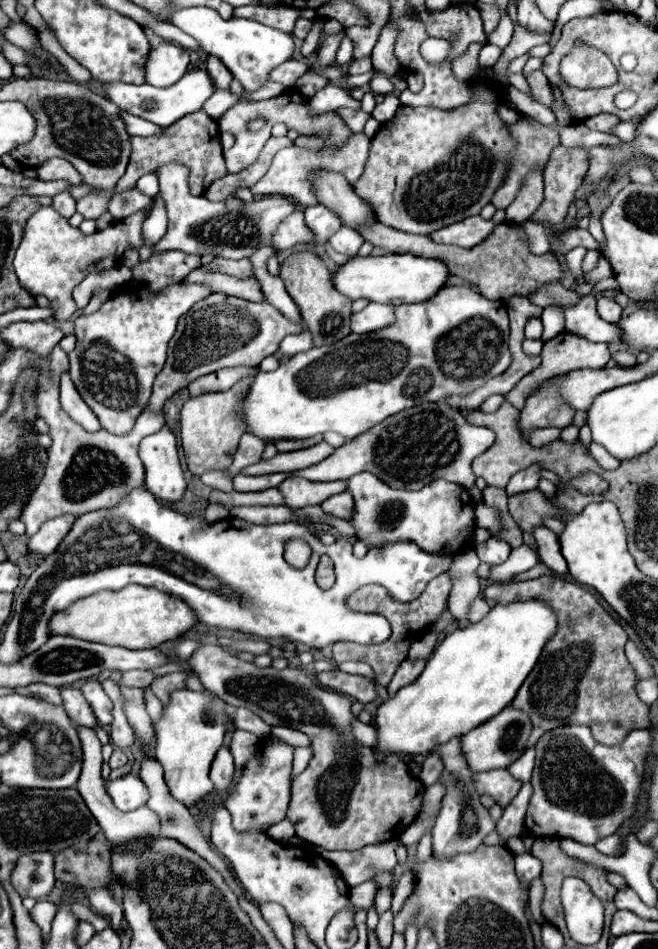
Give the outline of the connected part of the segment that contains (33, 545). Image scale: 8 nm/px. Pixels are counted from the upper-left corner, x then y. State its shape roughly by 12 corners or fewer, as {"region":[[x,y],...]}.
{"region":[[76,515],[46,521],[28,543],[42,559],[68,535]]}

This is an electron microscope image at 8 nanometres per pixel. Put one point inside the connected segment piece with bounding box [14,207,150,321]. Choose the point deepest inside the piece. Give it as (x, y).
(53, 255)

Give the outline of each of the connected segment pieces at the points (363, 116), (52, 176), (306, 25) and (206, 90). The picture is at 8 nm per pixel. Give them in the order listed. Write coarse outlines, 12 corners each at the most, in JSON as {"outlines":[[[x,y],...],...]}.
{"outlines":[[[348,107],[336,109],[352,133],[364,129],[370,113]],[[54,157],[37,168],[43,181],[80,185],[82,177],[66,159]],[[302,19],[296,21],[292,35],[306,39],[312,21]],[[206,69],[172,87],[106,83],[120,109],[168,127],[216,91]]]}

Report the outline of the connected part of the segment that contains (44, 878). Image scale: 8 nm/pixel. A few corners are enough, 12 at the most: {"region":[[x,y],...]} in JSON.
{"region":[[24,853],[12,871],[22,897],[42,899],[56,885],[54,853]]}

